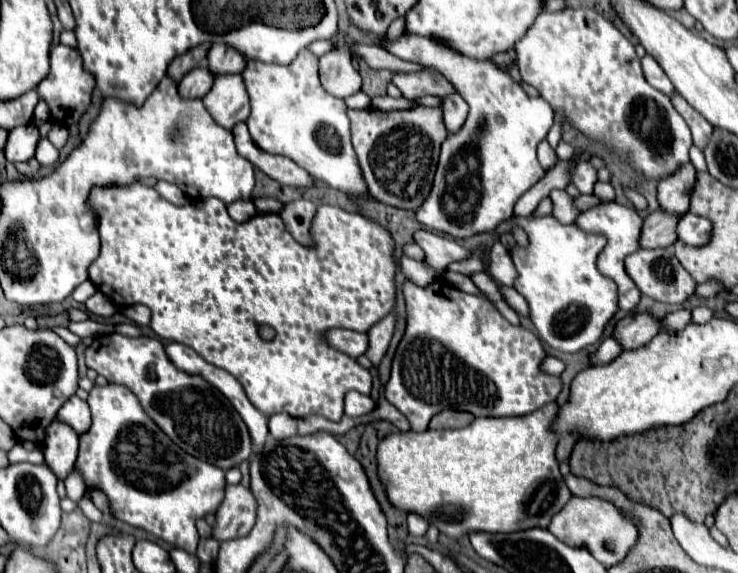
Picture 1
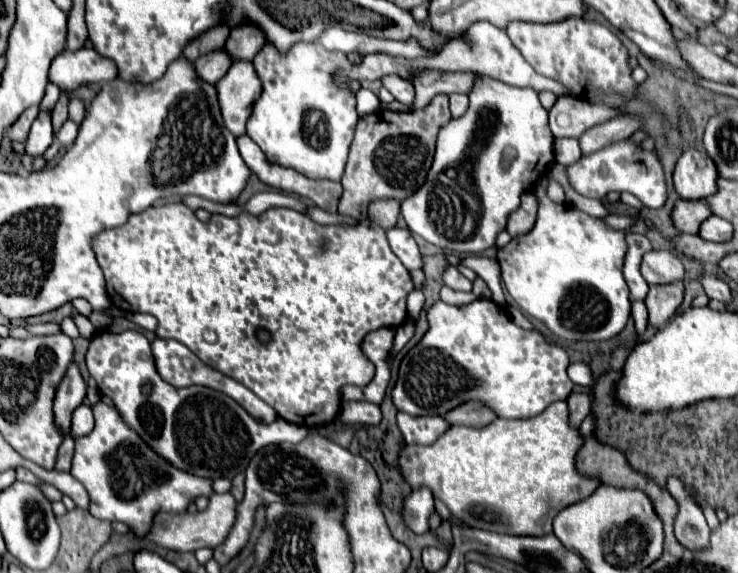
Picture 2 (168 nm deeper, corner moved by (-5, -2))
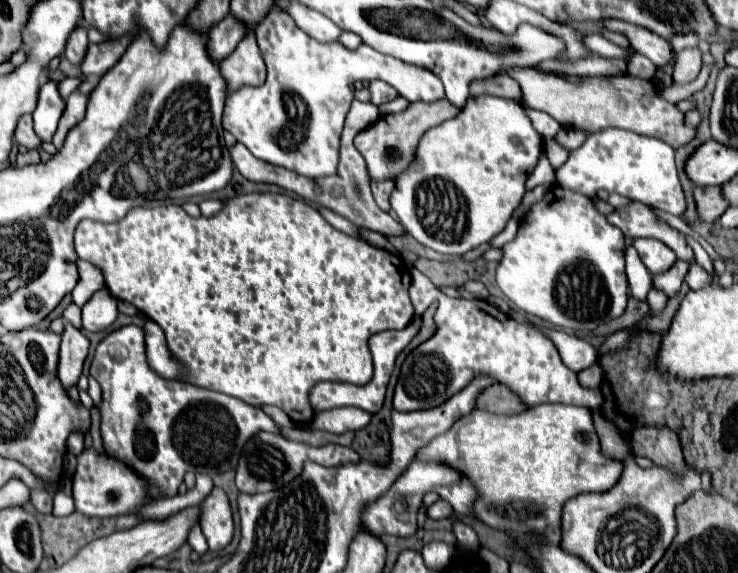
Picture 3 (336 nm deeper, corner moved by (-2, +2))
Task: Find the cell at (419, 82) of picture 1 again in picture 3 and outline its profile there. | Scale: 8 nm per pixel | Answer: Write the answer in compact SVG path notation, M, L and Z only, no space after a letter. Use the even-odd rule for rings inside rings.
M373 80L369 84L369 92L371 92L371 104L375 106L381 106L383 102L389 102L393 98L397 98L397 92L393 92L393 86L385 84L383 80Z

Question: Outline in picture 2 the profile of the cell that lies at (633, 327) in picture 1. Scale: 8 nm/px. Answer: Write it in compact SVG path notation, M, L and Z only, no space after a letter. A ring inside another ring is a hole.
M672 284L672 286L650 286L650 292L644 300L648 308L648 326L662 328L676 312L676 308L682 304L684 298L684 286Z

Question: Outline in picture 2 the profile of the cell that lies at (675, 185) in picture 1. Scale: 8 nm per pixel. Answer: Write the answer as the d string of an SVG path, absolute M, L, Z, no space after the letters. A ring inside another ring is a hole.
M688 148L674 168L674 190L684 200L704 200L716 192L716 166L700 148Z

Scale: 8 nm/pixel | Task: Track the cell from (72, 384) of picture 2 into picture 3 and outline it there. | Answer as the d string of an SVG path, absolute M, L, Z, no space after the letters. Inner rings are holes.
M65 322L61 352L59 352L59 378L65 388L77 384L83 370L83 362L87 358L87 350L89 350L89 338L79 328Z

